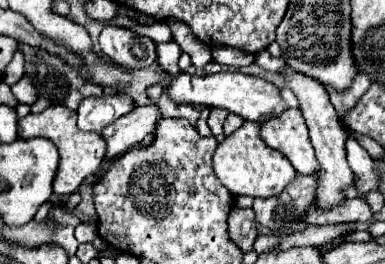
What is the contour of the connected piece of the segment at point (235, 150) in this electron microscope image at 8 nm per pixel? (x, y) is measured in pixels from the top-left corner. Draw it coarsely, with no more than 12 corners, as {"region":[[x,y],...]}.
{"region":[[244,122],[214,152],[232,196],[276,196],[296,170]]}

